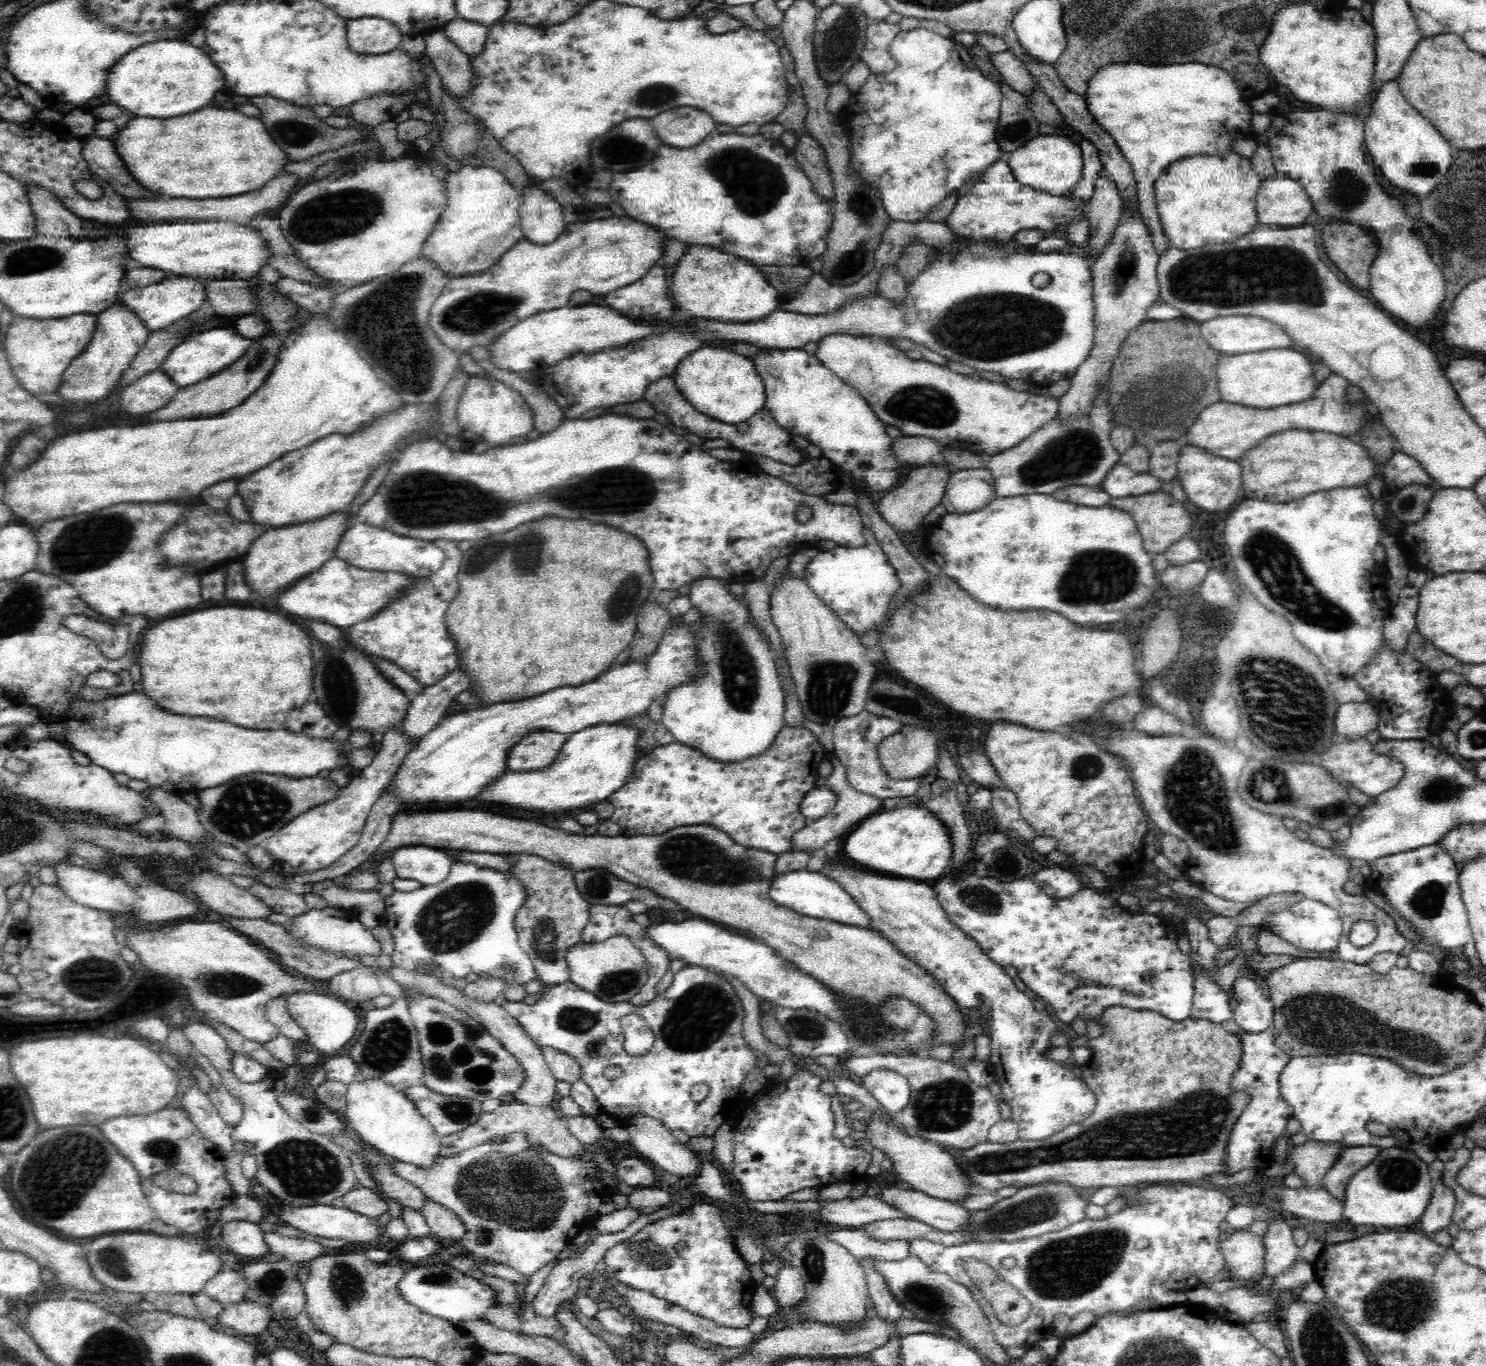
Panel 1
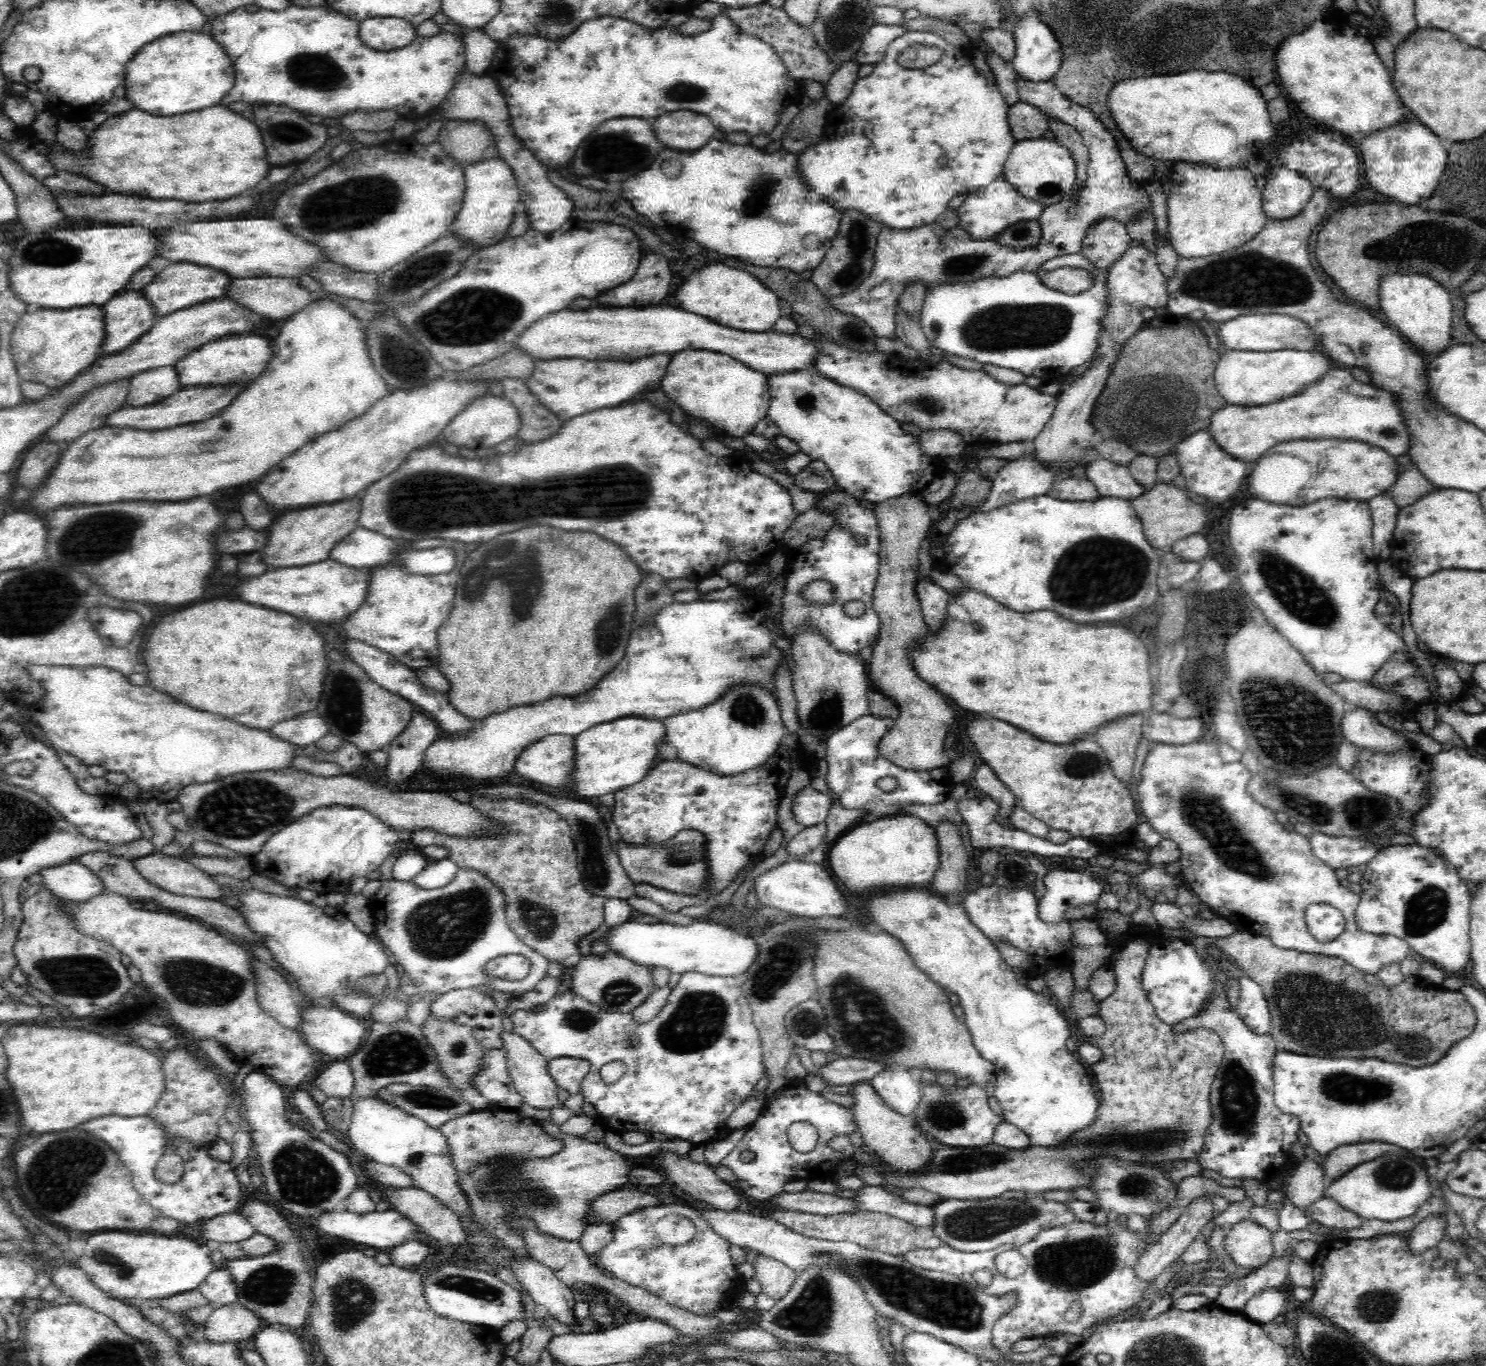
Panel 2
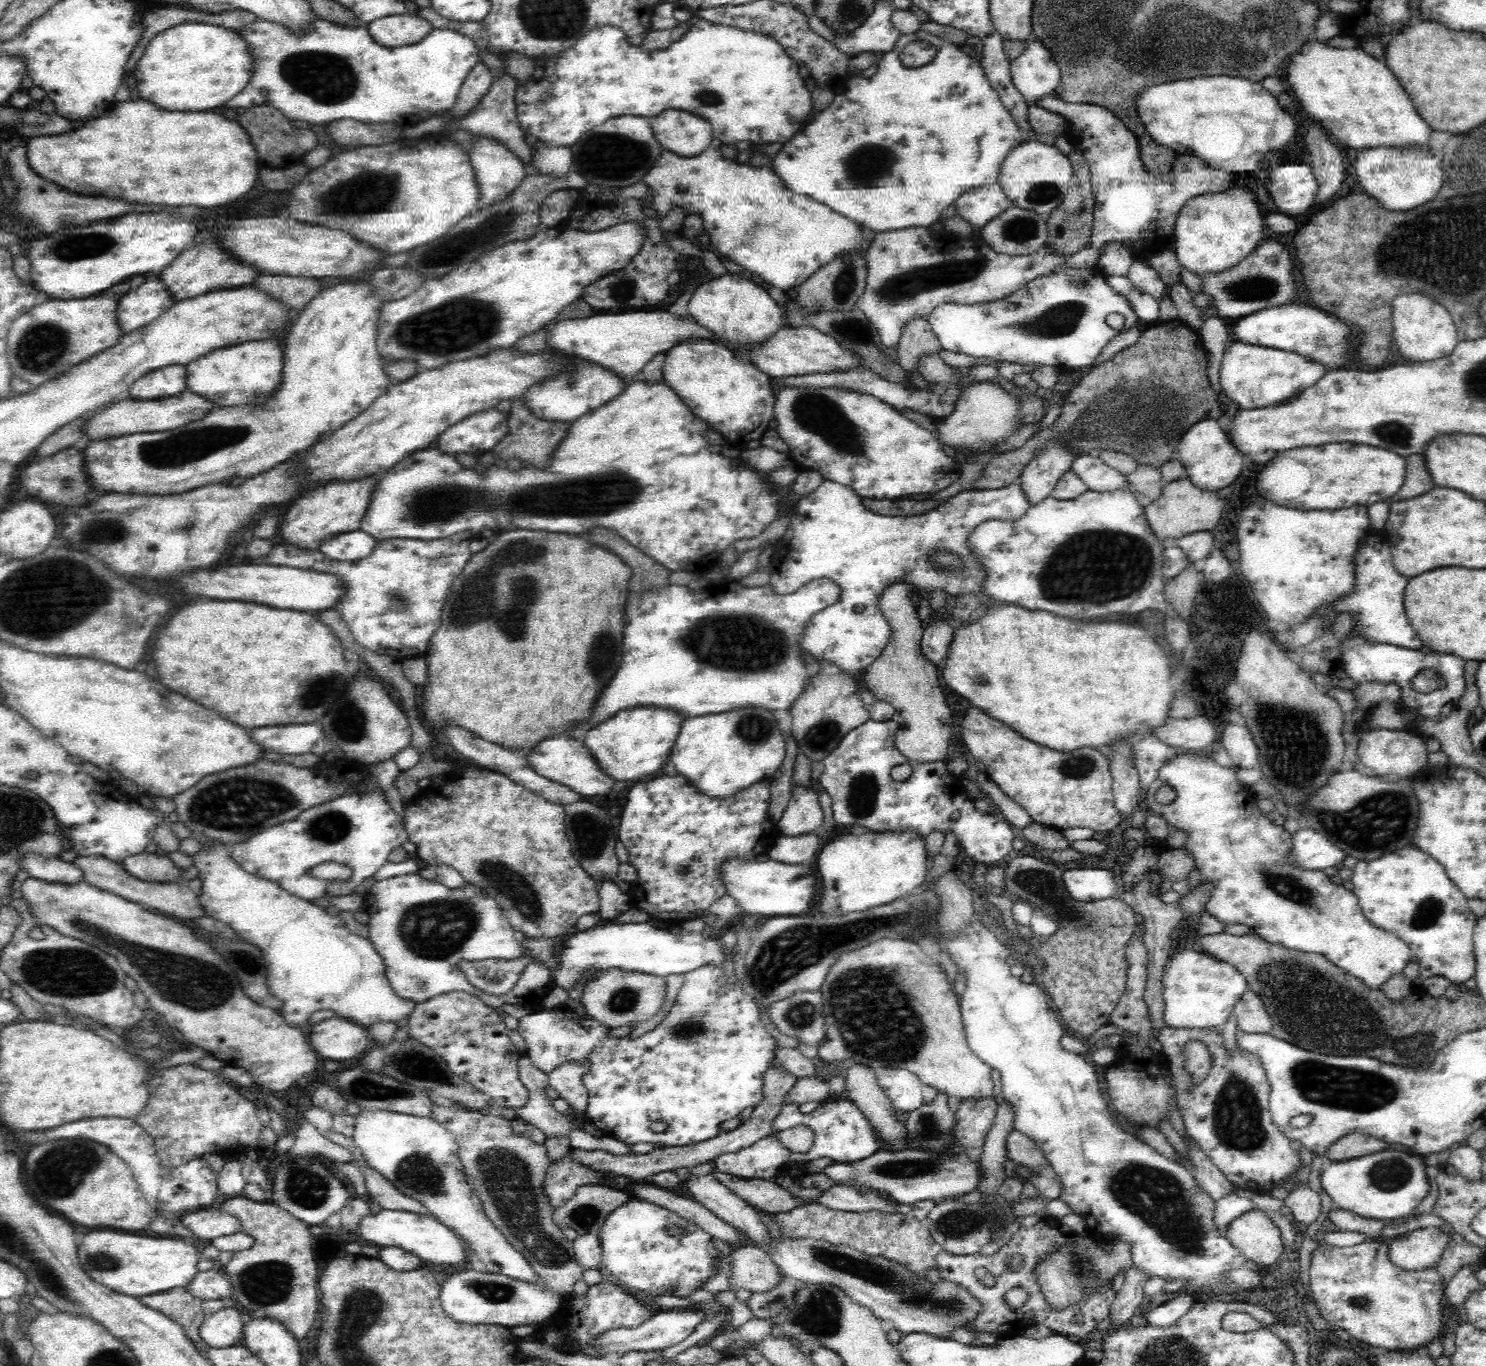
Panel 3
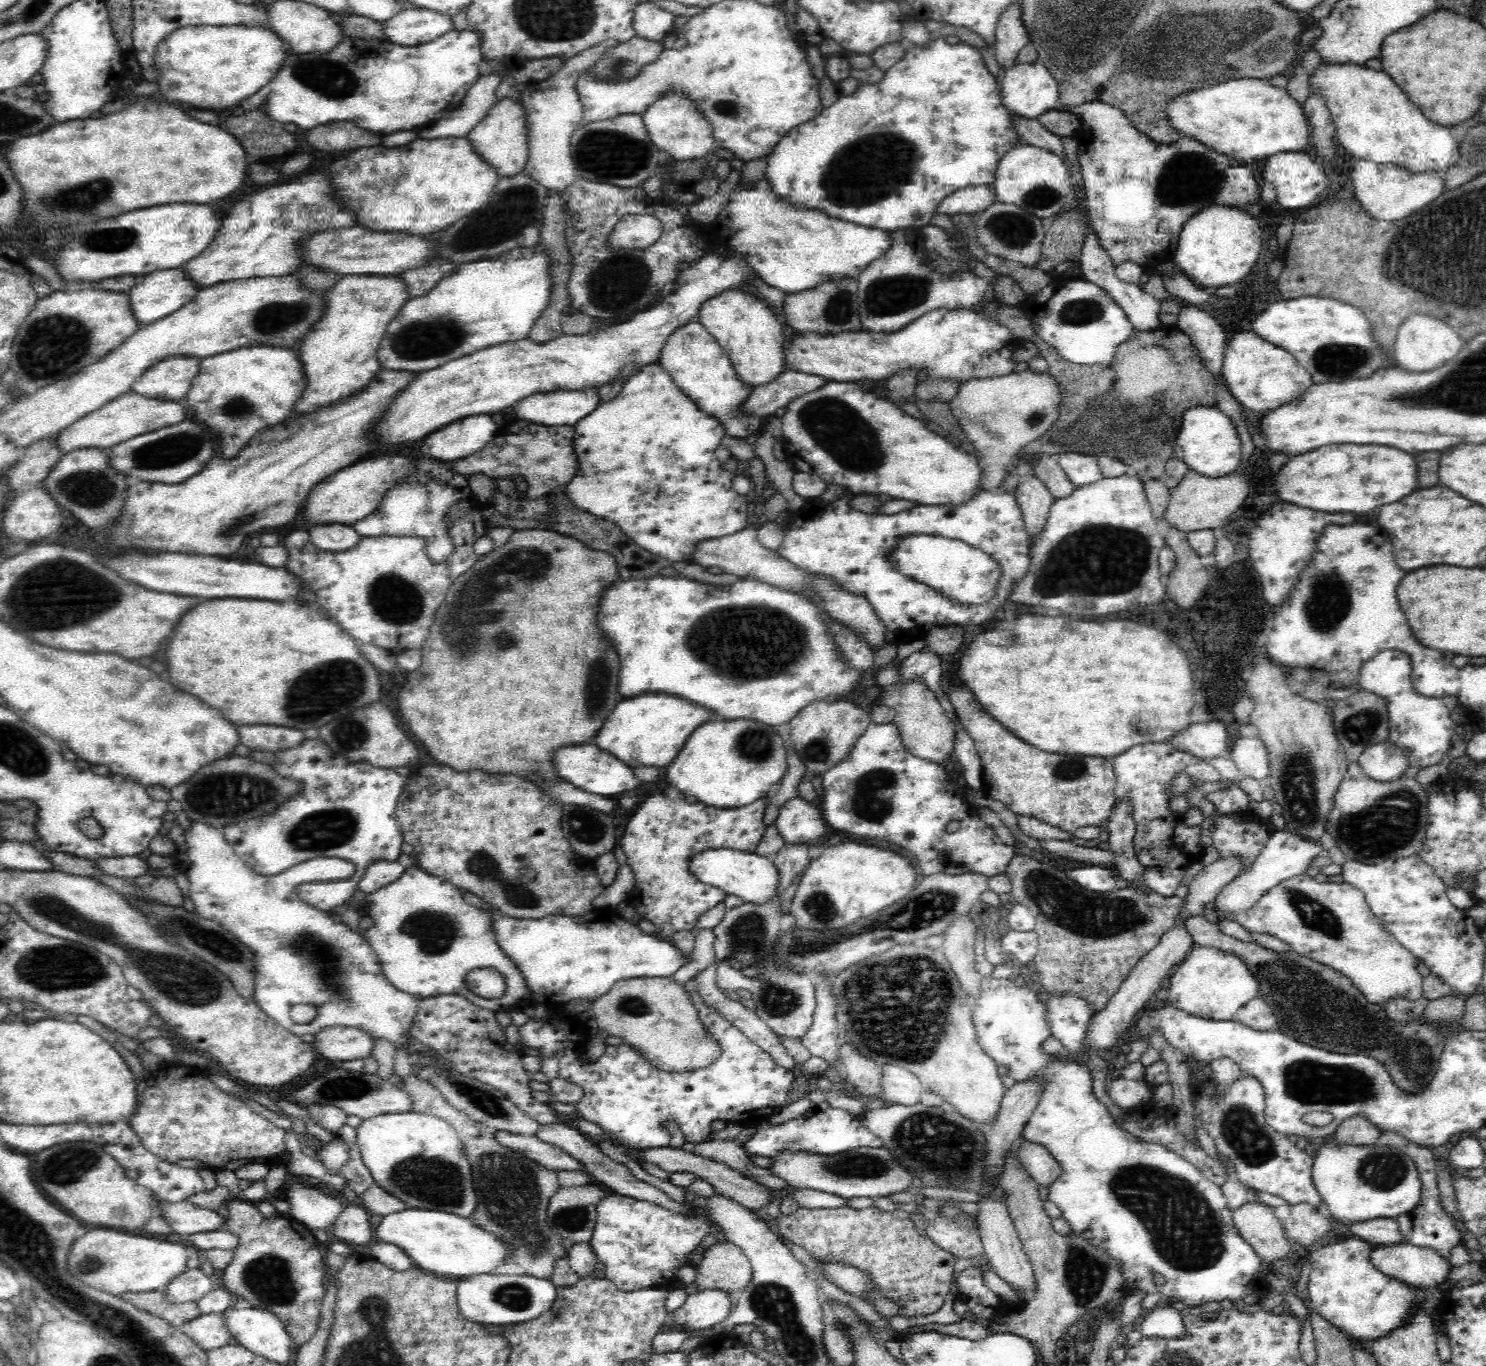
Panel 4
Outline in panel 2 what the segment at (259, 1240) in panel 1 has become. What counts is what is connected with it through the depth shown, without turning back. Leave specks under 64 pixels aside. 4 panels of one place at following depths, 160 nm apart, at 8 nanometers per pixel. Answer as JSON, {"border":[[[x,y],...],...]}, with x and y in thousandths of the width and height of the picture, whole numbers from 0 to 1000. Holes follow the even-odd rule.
{"border":[[[159,887],[141,892],[135,898],[134,901],[135,905],[139,908],[145,908],[147,910],[166,908],[171,903],[167,893]]]}

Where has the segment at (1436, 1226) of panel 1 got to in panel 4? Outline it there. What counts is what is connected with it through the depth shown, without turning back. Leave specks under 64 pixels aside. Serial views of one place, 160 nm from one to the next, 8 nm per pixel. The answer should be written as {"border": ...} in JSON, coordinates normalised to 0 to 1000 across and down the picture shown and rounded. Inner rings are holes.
{"border":[[[949,909],[923,911],[923,923],[929,932],[960,945],[969,940],[977,929],[966,916]]]}

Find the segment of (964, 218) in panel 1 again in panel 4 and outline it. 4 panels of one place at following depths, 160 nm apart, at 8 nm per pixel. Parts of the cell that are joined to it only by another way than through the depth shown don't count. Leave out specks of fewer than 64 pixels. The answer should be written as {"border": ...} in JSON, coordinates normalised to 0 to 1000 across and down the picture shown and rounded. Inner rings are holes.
{"border":[[[651,136],[635,144],[630,151],[629,157],[661,156],[670,147],[670,143],[668,136]]]}

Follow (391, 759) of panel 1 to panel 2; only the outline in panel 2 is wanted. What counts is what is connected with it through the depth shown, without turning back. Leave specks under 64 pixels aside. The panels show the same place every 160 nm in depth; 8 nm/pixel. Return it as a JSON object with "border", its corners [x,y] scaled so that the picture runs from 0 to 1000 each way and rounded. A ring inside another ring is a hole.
{"border":[[[220,590],[209,593],[208,596],[202,597],[197,603],[184,609],[178,616],[176,621],[168,629],[170,632],[170,638],[174,641],[183,643],[199,652],[222,654],[225,652],[231,644],[242,643],[255,635],[268,614],[266,608],[259,604],[253,597],[249,596],[244,591]]]}

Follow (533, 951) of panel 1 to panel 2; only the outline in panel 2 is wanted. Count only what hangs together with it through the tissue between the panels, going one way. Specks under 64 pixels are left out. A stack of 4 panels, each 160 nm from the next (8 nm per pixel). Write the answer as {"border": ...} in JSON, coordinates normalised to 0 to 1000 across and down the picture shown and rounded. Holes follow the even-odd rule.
{"border":[[[322,583],[316,586],[315,589],[328,596],[328,599],[341,605],[341,612],[303,613],[293,608],[283,607],[276,611],[276,616],[280,620],[298,619],[301,622],[300,627],[306,631],[310,636],[320,637],[325,640],[331,647],[336,649],[341,655],[341,663],[340,671],[343,679],[353,692],[361,696],[362,699],[369,701],[370,705],[377,704],[380,708],[388,709],[392,703],[387,690],[401,681],[406,676],[406,663],[408,657],[398,656],[391,645],[391,640],[388,635],[388,626],[384,608],[381,601],[373,594],[365,588],[349,584],[327,584]]]}

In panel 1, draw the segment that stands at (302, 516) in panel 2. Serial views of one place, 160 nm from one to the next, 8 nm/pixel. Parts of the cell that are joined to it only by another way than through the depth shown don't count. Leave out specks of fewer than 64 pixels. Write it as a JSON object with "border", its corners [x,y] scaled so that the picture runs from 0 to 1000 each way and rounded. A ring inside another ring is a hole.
{"border":[[[233,373],[221,376],[221,378],[213,381],[205,382],[204,384],[192,385],[189,387],[182,387],[182,389],[176,391],[164,407],[164,419],[167,429],[176,436],[178,439],[183,439],[184,435],[190,433],[199,425],[205,423],[206,420],[214,417],[221,409],[225,407],[225,403],[235,388],[236,377]]]}

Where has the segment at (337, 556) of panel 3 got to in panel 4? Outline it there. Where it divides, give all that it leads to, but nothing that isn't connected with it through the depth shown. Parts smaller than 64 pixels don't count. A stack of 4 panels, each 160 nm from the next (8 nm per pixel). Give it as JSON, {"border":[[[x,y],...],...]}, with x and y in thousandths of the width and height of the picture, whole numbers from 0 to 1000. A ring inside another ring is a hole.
{"border":[[[205,384],[205,389],[209,392],[210,398],[215,402],[224,405],[231,405],[237,402],[242,397],[242,392],[236,385]]]}

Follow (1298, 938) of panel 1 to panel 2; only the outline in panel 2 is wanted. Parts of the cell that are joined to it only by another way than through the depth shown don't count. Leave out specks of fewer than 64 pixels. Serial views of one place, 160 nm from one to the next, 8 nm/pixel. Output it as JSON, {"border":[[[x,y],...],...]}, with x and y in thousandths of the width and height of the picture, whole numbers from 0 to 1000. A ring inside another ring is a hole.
{"border":[[[892,661],[880,663],[878,674],[881,684],[888,690],[898,688],[905,679],[905,673],[902,666]]]}

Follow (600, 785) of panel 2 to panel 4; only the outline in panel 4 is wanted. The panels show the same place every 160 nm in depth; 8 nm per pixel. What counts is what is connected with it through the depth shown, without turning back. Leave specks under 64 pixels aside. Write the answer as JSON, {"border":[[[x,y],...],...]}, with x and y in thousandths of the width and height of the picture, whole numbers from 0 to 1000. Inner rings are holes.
{"border":[[[450,507],[432,508],[431,511],[419,512],[413,518],[413,521],[408,526],[405,534],[402,536],[401,545],[425,563],[431,559],[445,562],[456,554],[468,531],[476,527],[480,527],[480,523],[476,523],[476,520],[466,514],[460,514],[460,511],[455,511]]]}

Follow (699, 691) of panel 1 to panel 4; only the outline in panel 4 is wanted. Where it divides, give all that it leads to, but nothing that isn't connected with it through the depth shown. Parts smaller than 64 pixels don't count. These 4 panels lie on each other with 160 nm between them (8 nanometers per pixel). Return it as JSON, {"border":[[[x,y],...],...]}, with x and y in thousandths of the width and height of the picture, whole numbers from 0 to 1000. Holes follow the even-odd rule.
{"border":[[[480,526],[472,529],[450,560],[448,571],[459,582],[475,590],[502,590],[509,585],[514,585],[529,567],[528,543],[520,531],[506,526]]]}

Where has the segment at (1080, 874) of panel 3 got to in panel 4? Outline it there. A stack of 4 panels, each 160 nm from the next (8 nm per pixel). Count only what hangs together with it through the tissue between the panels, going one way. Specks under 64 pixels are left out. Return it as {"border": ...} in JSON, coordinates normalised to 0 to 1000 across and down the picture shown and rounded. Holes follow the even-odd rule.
{"border":[[[740,633],[723,635],[719,638],[719,642],[728,650],[738,654],[751,652],[751,643],[752,643],[750,637]]]}

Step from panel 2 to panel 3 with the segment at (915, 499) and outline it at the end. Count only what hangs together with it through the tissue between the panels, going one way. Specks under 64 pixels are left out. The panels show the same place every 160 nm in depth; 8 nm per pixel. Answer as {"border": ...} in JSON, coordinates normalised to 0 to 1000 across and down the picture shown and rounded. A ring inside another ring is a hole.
{"border":[[[607,425],[594,433],[592,447],[598,455],[600,464],[594,479],[582,491],[582,497],[585,506],[591,512],[602,518],[601,526],[604,529],[602,545],[605,551],[612,558],[625,559],[637,557],[642,526],[633,504],[631,489],[619,476],[621,462],[617,449],[618,436],[616,430]]]}

